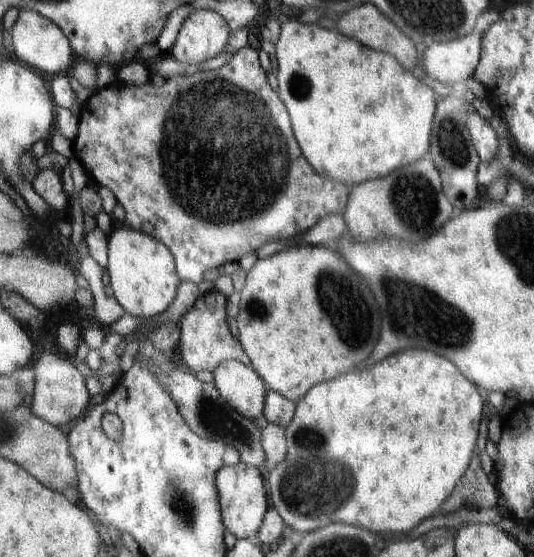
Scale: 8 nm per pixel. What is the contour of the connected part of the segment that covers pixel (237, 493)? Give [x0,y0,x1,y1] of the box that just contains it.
[217,462,270,539]

